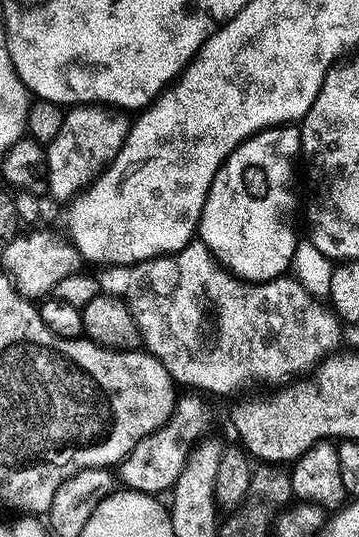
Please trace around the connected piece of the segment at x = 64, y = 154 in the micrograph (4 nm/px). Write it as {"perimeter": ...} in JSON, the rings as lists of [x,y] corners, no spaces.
{"perimeter":[[[86,103],[70,108],[63,119],[63,127],[53,141],[48,142],[45,151],[45,166],[49,173],[49,193],[57,201],[68,202],[83,189],[88,189],[107,166],[119,155],[129,134],[130,118],[117,107],[106,107],[101,103]]]}

